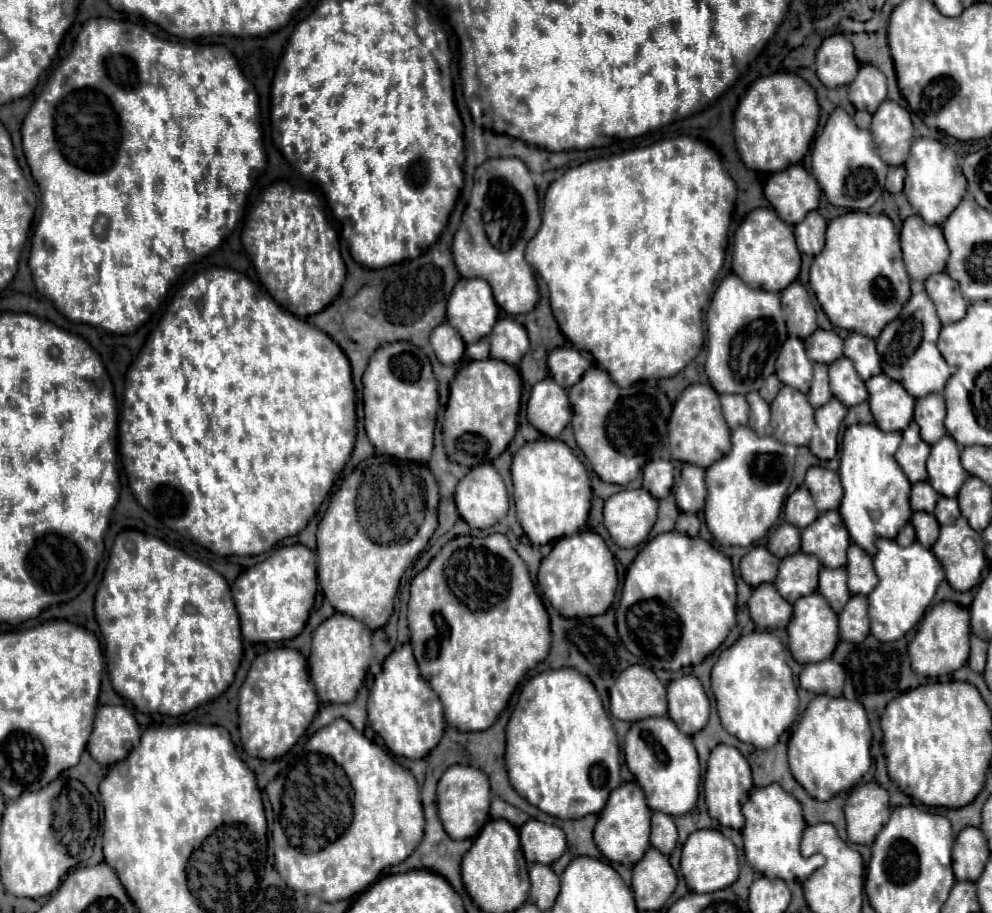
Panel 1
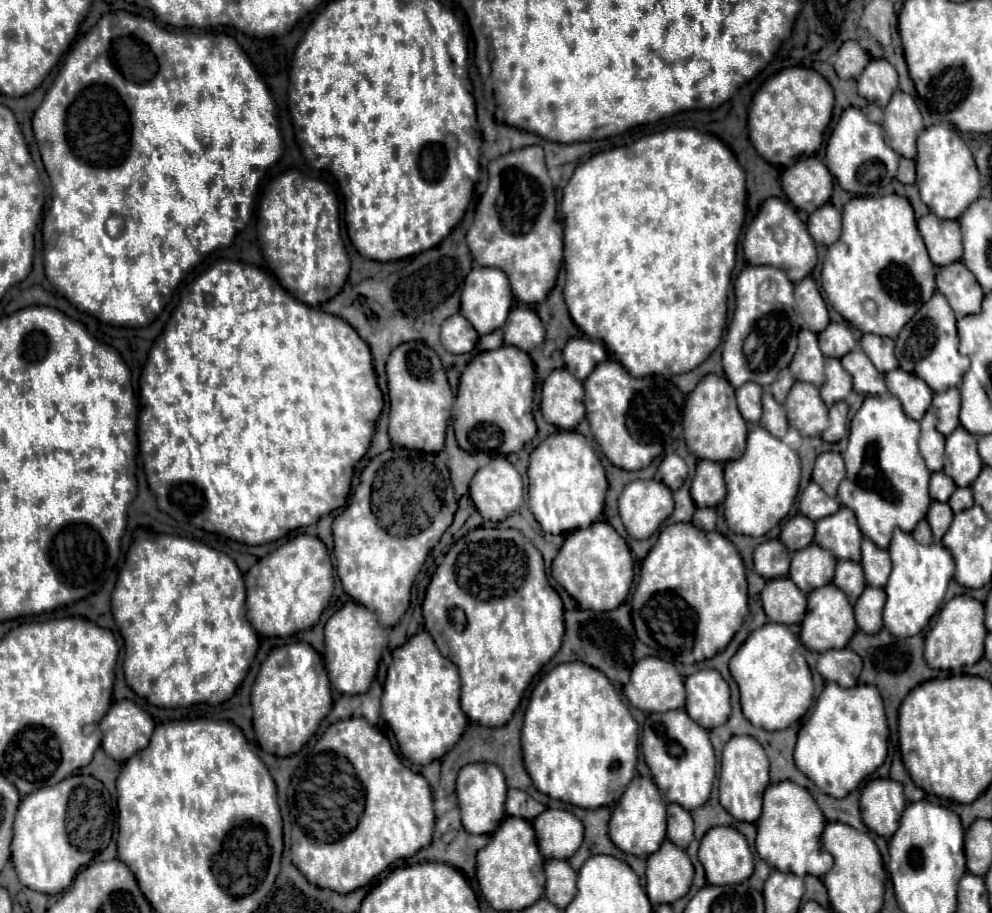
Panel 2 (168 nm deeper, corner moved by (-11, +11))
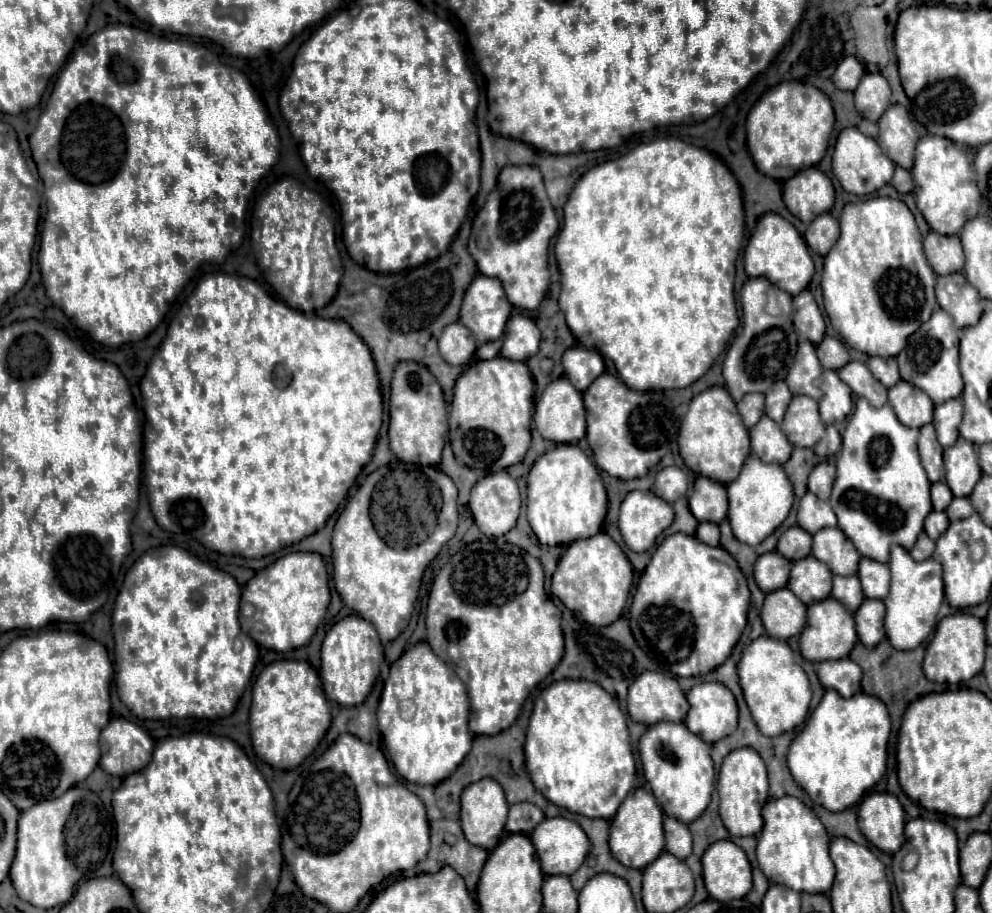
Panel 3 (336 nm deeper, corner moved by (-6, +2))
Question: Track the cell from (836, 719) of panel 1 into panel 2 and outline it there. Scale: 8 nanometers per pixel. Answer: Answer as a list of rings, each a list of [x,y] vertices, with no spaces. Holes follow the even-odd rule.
[[[829,682],[815,702],[815,708],[801,724],[795,764],[829,796],[843,798],[855,790],[887,756],[887,718],[879,690],[873,686],[841,688]]]

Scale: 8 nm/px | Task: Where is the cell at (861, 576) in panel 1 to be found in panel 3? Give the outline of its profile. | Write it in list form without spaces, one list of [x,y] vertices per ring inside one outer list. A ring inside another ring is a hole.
[[[864,557],[860,561],[858,577],[860,577],[860,583],[862,583],[862,589],[864,589],[866,597],[870,597],[870,599],[884,599],[888,595],[888,589],[890,589],[888,565]]]

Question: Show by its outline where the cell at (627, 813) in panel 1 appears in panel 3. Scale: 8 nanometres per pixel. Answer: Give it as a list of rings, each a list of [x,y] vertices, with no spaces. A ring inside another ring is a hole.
[[[638,787],[628,793],[622,801],[616,817],[610,823],[610,849],[612,855],[626,867],[644,869],[664,851],[664,829],[662,829],[664,813],[654,799],[654,793],[646,787]]]

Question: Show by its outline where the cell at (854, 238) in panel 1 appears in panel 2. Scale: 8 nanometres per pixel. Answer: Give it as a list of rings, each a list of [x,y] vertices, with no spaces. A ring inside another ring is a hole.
[[[857,196],[843,208],[843,230],[841,238],[827,248],[827,256],[823,260],[823,276],[821,286],[827,294],[829,304],[855,328],[861,332],[877,332],[879,336],[895,338],[897,332],[909,322],[913,312],[929,300],[935,292],[935,266],[925,252],[925,244],[917,232],[917,222],[913,216],[911,204],[897,196]]]

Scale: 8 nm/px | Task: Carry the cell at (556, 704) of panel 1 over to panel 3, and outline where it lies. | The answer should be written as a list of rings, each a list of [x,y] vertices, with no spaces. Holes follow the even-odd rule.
[[[562,679],[544,689],[534,701],[534,713],[530,717],[526,733],[526,769],[536,789],[554,805],[564,807],[584,817],[612,819],[620,801],[634,785],[636,765],[630,747],[626,717],[618,707],[618,701],[606,693],[598,683]]]

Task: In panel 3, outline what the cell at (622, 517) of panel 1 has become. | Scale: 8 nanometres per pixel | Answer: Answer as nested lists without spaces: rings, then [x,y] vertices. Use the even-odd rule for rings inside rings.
[[[630,491],[626,495],[626,499],[622,501],[618,527],[620,527],[620,533],[622,533],[624,541],[626,541],[626,545],[632,551],[644,553],[656,543],[658,535],[672,525],[672,521],[674,521],[672,505],[668,505],[666,501],[660,501],[660,497],[656,497],[652,491]]]

